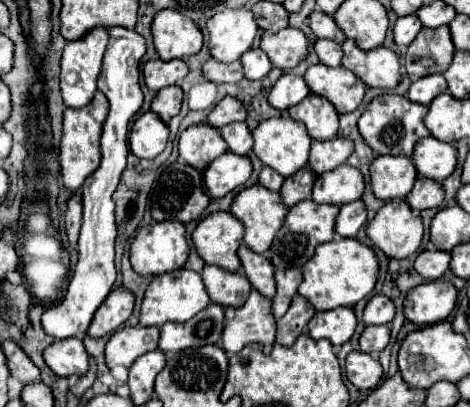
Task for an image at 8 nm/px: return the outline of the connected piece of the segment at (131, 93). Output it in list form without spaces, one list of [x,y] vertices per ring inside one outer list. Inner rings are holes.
[[[111,27],[109,29],[109,45],[103,57],[103,67],[97,79],[97,89],[103,91],[109,99],[109,113],[107,119],[103,123],[103,133],[101,133],[101,165],[97,167],[97,171],[93,171],[87,181],[83,183],[83,225],[81,225],[81,235],[79,235],[79,261],[77,267],[73,271],[73,277],[69,281],[67,293],[61,299],[61,303],[53,305],[51,309],[47,309],[43,313],[43,329],[55,337],[55,339],[69,339],[69,337],[83,337],[91,325],[91,319],[95,315],[95,311],[99,309],[99,305],[107,299],[113,283],[115,283],[115,265],[113,265],[113,257],[115,257],[115,215],[113,215],[113,199],[111,195],[115,193],[119,181],[121,181],[121,173],[127,165],[127,125],[131,121],[131,117],[141,109],[143,105],[143,91],[139,85],[139,63],[141,57],[145,55],[145,39],[135,33],[133,29],[125,29],[125,27]]]

